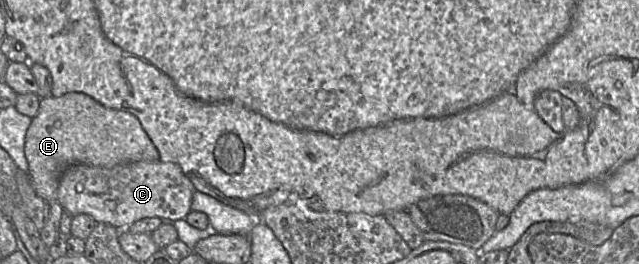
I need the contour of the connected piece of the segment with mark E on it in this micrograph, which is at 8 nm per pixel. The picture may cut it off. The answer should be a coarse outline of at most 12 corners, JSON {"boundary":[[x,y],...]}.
{"boundary":[[84,93],[41,97],[26,132],[36,194],[64,171],[156,162],[133,114]]}

